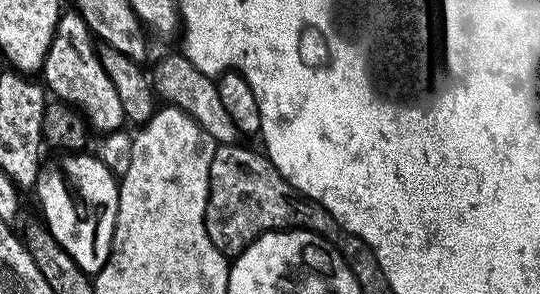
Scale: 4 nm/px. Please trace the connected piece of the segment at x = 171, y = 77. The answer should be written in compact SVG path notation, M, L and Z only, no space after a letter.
M176 51L169 57L164 57L156 65L156 70L151 70L150 80L159 96L164 97L169 106L185 109L204 130L221 145L235 145L241 136L239 127L234 123L226 103L222 103L222 95L218 93L218 84L213 78L208 77L190 59L184 57L183 52Z

